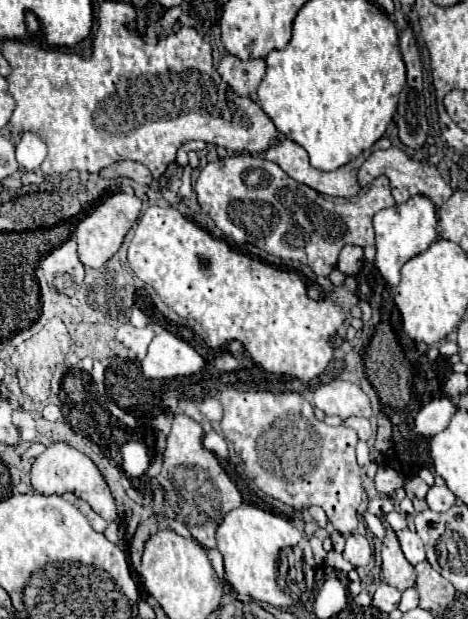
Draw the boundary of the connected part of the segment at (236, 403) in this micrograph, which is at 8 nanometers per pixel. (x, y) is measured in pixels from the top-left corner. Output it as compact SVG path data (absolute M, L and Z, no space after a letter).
M227 386L219 392L219 402L223 404L223 418L221 418L221 432L223 436L233 442L235 454L241 458L243 472L249 480L257 484L267 496L297 508L307 510L309 506L319 506L325 510L329 522L343 534L349 536L359 526L359 504L363 496L363 482L361 482L361 468L355 460L355 446L359 436L353 428L347 426L327 426L325 422L315 418L313 406L297 392L243 392Z

